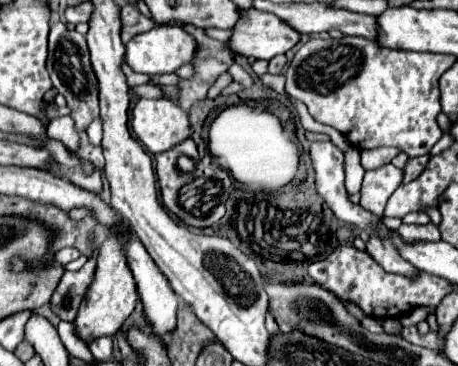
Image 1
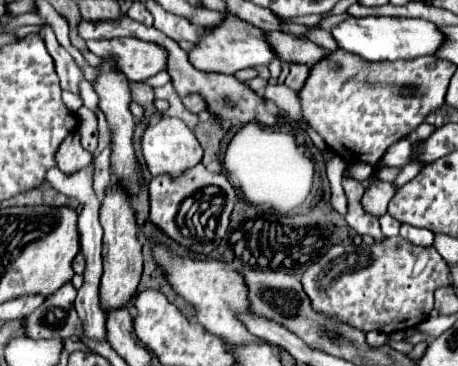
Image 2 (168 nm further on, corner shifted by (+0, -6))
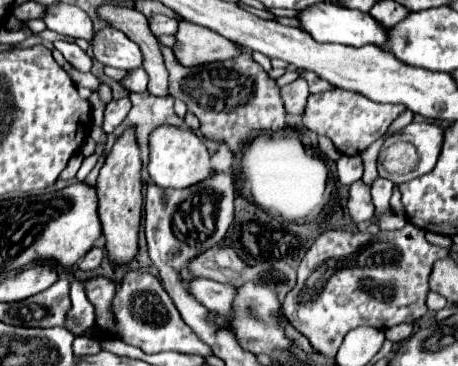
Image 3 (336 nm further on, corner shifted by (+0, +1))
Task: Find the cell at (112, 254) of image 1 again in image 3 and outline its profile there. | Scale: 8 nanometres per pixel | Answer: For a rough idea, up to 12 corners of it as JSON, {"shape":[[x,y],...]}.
{"shape":[[126,128],[96,182],[112,262],[138,252],[142,216],[136,132]]}

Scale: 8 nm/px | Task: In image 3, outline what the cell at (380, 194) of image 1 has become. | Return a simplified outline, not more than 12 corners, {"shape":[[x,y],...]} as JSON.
{"shape":[[342,88],[308,96],[304,128],[342,154],[386,134],[404,106]]}

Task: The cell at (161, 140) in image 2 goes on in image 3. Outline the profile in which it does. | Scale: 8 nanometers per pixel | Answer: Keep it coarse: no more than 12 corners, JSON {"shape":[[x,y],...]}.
{"shape":[[160,126],[150,136],[150,178],[188,188],[212,176],[192,130]]}

